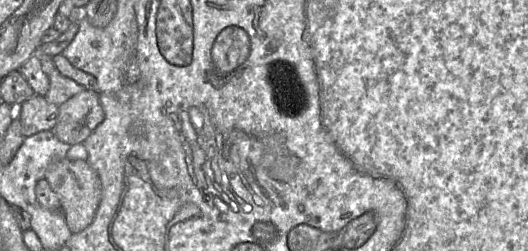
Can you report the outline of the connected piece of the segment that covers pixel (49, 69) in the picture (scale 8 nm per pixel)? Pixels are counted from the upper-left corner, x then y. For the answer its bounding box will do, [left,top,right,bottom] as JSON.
[41,56,85,106]

